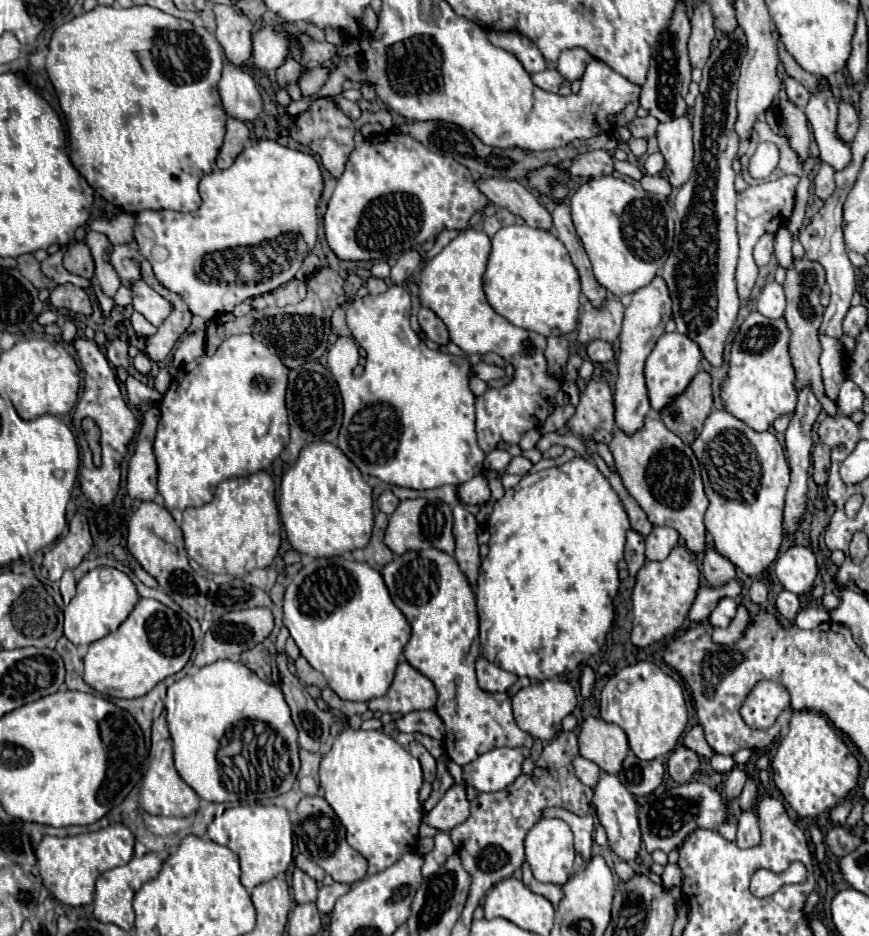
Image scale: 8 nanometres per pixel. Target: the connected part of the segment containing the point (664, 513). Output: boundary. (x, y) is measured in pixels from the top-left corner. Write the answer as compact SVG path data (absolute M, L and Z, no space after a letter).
M646 416L644 426L634 434L614 428L608 448L628 494L646 512L648 520L656 526L676 528L688 550L702 552L702 548L706 548L704 512L708 508L708 500L704 496L700 466L692 448L670 432L662 420L652 416Z

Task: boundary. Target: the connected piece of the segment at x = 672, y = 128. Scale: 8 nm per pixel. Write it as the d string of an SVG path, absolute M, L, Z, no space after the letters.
M686 116L658 124L658 144L666 160L666 174L672 186L682 186L690 178L692 166L692 124Z

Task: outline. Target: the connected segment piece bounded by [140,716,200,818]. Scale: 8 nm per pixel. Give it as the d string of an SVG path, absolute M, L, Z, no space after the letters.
M160 716L158 720L154 720L152 724L152 746L150 746L150 768L144 776L142 788L140 788L140 806L152 814L152 816L188 816L194 814L198 810L200 798L198 794L178 776L176 768L174 768L174 760L172 760L172 738L168 734L168 724L166 718Z

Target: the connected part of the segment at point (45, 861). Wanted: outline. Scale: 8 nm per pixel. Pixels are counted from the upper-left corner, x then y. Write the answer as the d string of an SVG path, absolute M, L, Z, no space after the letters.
M112 824L108 828L84 832L78 836L44 836L36 848L38 870L44 886L68 906L84 906L94 898L94 880L116 866L126 864L134 854L134 834L124 824Z

